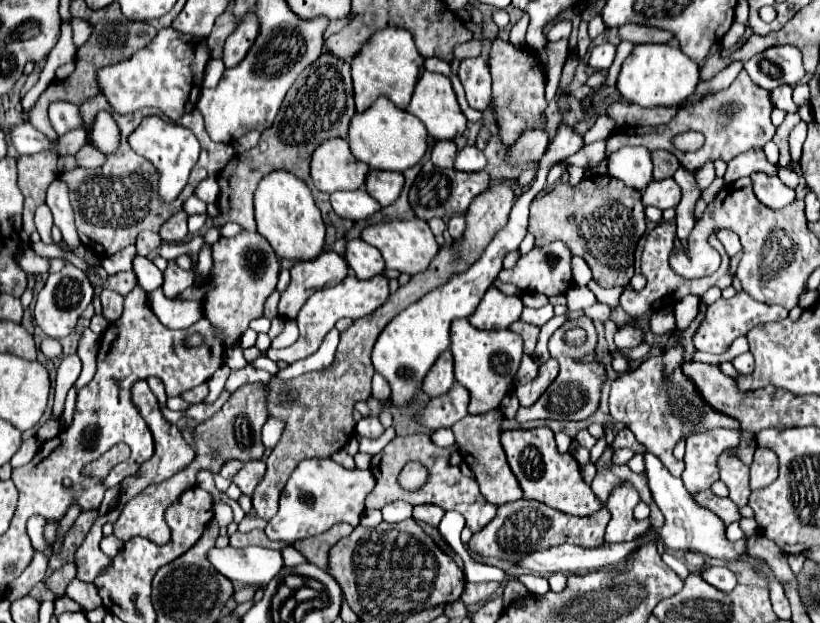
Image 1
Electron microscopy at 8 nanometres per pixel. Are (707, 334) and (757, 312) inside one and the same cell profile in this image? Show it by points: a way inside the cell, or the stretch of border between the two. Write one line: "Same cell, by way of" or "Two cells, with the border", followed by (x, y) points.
Same cell, by way of (732, 319)

